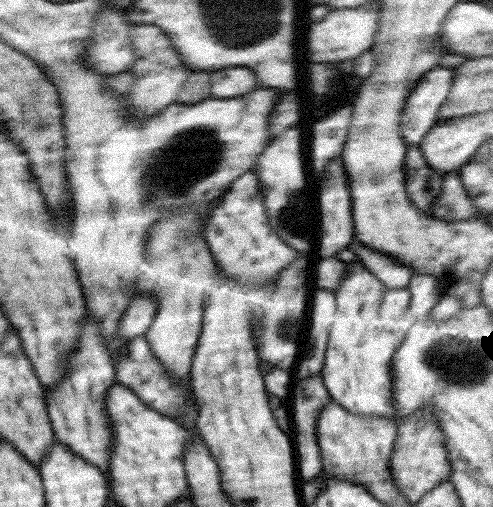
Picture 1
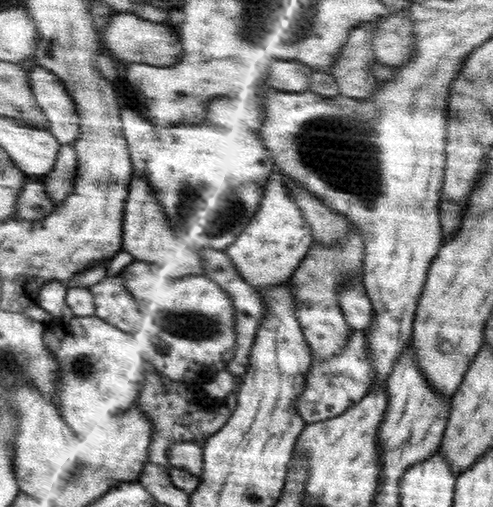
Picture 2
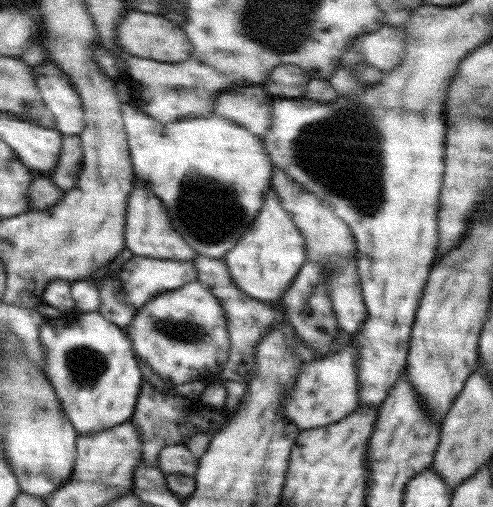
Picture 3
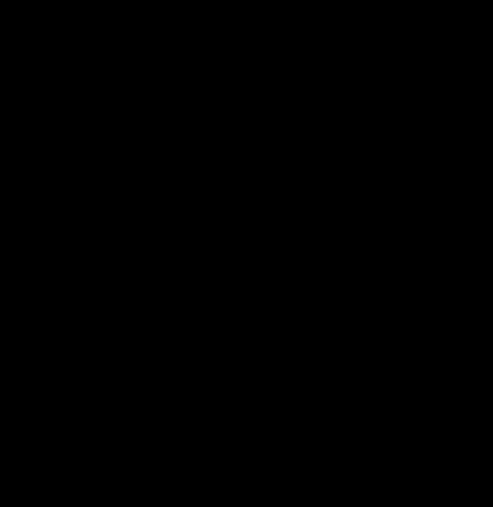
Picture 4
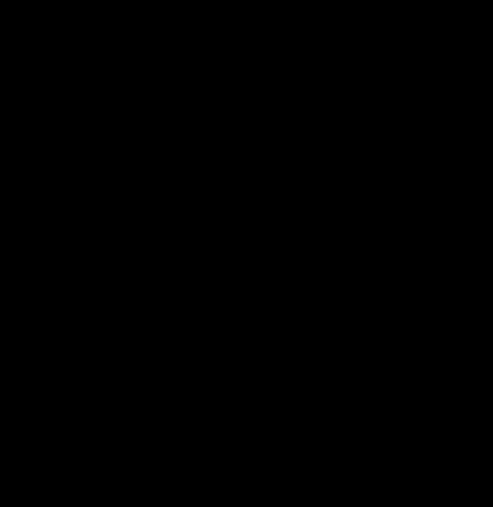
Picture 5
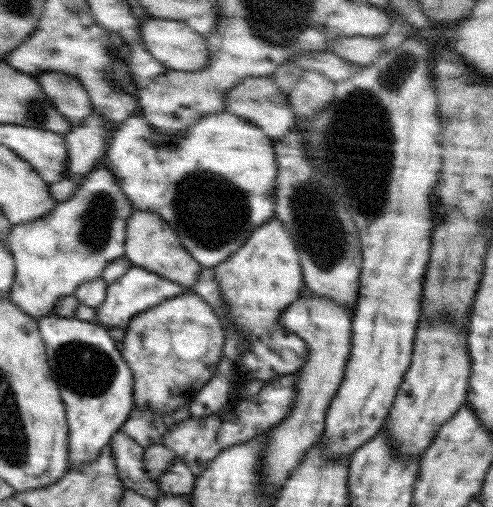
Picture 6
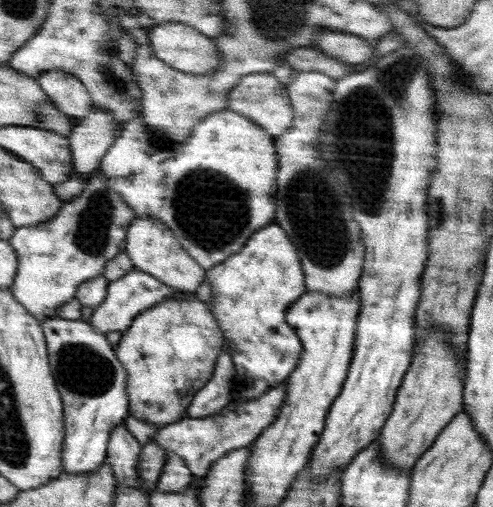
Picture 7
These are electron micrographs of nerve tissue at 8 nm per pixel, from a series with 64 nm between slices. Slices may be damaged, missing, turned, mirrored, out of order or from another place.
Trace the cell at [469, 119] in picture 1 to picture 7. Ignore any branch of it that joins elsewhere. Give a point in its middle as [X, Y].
[47, 149]

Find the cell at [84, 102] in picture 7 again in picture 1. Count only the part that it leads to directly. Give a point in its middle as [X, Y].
[428, 90]

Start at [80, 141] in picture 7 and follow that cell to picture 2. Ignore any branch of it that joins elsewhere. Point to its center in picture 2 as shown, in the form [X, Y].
[61, 183]

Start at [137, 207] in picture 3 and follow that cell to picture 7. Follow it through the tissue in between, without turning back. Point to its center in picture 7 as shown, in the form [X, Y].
[151, 245]

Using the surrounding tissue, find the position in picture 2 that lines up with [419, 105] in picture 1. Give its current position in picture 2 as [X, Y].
[59, 107]

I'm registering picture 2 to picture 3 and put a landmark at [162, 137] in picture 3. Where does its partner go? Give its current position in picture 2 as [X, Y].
[159, 142]

